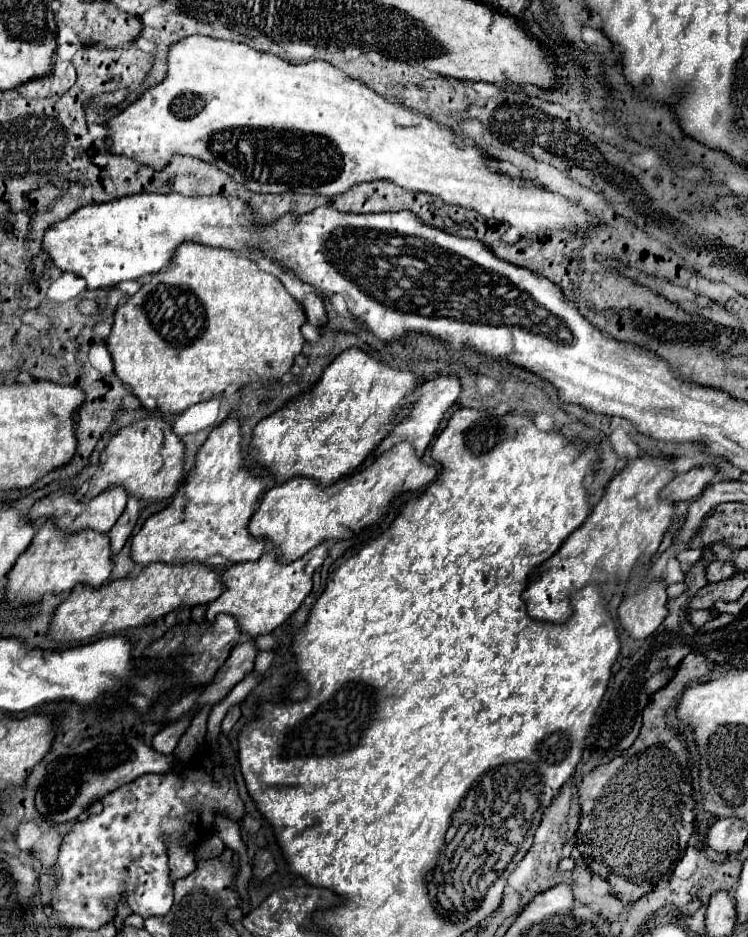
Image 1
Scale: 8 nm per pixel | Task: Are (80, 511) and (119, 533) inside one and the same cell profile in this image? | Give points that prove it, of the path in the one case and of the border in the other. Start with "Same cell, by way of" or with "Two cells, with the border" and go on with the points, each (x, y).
Two cells, with the border (108, 532), (111, 530), (111, 527), (115, 525), (117, 519), (119, 519), (119, 517), (123, 514), (123, 511), (125, 510), (127, 504), (128, 495)

